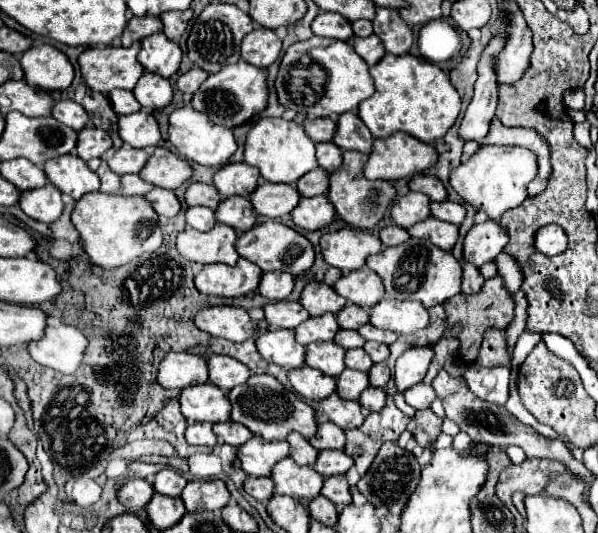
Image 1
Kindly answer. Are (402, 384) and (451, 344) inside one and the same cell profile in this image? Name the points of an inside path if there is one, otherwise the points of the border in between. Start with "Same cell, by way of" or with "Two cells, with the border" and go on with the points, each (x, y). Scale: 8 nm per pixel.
Two cells, with the border (422, 383), (423, 378), (425, 377), (428, 371), (428, 366), (431, 364), (431, 361), (435, 356), (433, 347)

